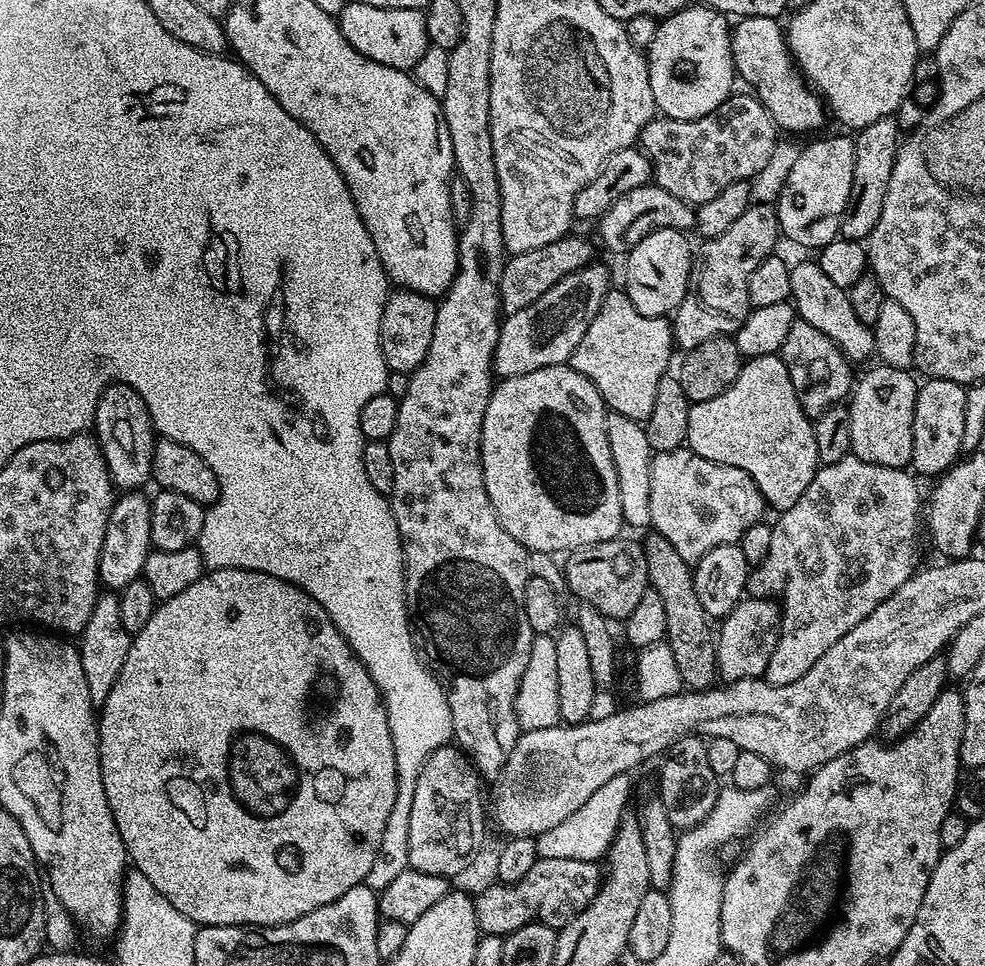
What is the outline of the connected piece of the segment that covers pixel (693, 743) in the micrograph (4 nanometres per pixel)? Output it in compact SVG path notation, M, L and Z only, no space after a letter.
M681 736L666 753L664 765L660 768L660 791L658 797L666 808L666 815L676 830L696 828L714 810L720 797L722 781L716 777L708 761L708 748L701 737Z

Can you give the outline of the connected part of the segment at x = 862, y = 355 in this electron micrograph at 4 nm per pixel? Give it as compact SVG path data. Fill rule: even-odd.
M815 259L804 260L801 264L793 263L791 269L791 299L794 301L797 317L805 320L810 326L814 326L816 330L822 330L826 338L830 338L840 347L842 354L849 362L873 359L876 351L874 334L871 327L863 324L858 314L854 314L854 306L850 306L847 291L834 286L834 282L830 282L830 278L822 274L820 265Z

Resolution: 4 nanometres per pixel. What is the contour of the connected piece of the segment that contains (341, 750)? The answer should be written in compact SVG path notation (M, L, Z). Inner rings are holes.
M214 568L205 571L198 582L182 590L182 594L159 601L154 614L150 614L150 622L132 636L130 654L126 654L126 662L122 662L122 674L118 674L118 682L114 682L110 694L106 694L103 704L99 705L98 731L102 786L131 867L146 874L154 890L197 926L238 924L272 928L276 924L289 924L310 914L310 910L318 910L318 906L326 906L326 902L334 902L334 898L342 898L346 890L363 884L366 874L376 867L378 850L384 844L386 822L398 794L394 738L390 738L384 697L374 678L370 678L367 666L356 657L348 639L334 626L326 610L297 584L249 568ZM320 668L328 668L329 674L344 684L344 692L337 694L336 708L329 710L328 720L312 725L304 717L304 699L311 694Z

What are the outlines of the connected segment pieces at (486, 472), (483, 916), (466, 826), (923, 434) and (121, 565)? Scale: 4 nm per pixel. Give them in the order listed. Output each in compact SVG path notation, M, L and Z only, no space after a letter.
M568 364L546 366L542 370L530 370L530 374L506 376L493 387L492 396L486 406L486 414L482 418L480 465L486 494L490 498L490 506L494 506L494 514L498 522L502 522L506 534L510 534L510 538L517 540L523 548L528 549L529 553L561 552L561 554L567 554L577 548L617 539L621 535L620 528L625 527L622 518L622 501L618 499L618 474L614 474L614 458L610 458L610 442L606 442L604 399L586 377L578 374L578 370L574 370Z
M541 856L534 862L530 874L513 884L492 882L489 888L484 888L480 893L475 893L476 921L481 933L490 936L509 936L514 930L518 930L527 924L545 924L557 930L565 928L598 894L602 868L597 861L579 860L578 858L546 858Z
M445 746L426 758L414 786L414 802L408 804L408 867L422 870L422 874L455 878L471 862L484 840L484 820L486 824L480 783L480 773L459 747Z
M928 378L917 387L914 402L914 450L912 451L911 467L921 477L923 477L922 475L932 476L931 478L939 477L941 472L945 472L961 459L960 447L965 422L965 385L949 380Z
M140 490L125 491L110 510L110 522L106 522L106 538L102 538L102 554L98 562L100 584L105 589L119 590L141 579L148 553L153 551L150 534L152 501L144 494Z

